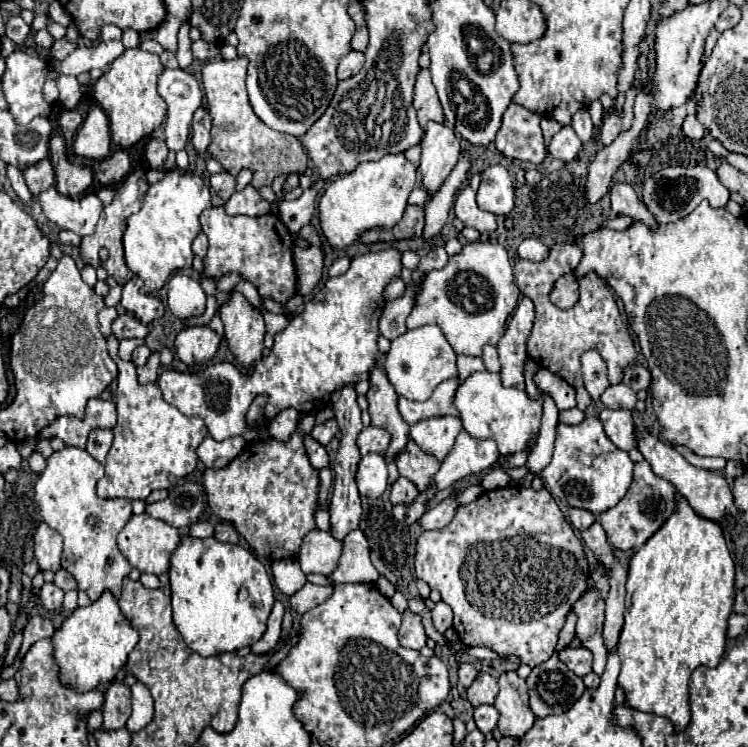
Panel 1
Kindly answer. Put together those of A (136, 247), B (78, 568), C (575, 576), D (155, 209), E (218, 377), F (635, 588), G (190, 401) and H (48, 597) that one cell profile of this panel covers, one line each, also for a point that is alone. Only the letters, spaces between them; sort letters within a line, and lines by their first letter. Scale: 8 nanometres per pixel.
A D
B
C
E G
F
H

